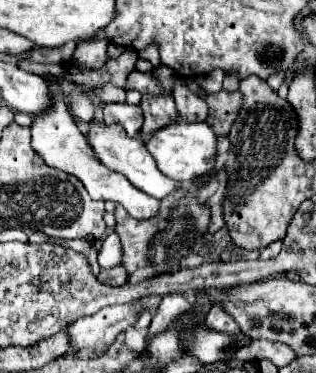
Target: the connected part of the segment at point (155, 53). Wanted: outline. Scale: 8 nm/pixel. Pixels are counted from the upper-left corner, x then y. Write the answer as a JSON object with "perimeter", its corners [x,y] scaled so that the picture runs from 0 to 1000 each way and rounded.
{"perimeter":[[[478,118],[472,129],[459,129],[459,134],[440,137],[437,153],[468,161],[481,172],[481,177],[491,177],[491,182],[497,182],[497,177],[509,172],[503,137],[497,134],[497,129],[491,129],[491,123],[484,123],[484,118]]]}

